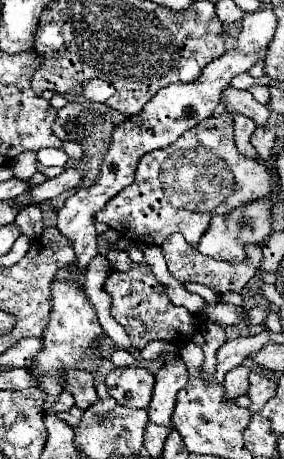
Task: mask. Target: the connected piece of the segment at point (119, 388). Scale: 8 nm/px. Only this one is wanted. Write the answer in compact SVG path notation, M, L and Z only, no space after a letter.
M139 366L115 368L105 378L109 394L127 408L145 408L151 402L155 376Z

